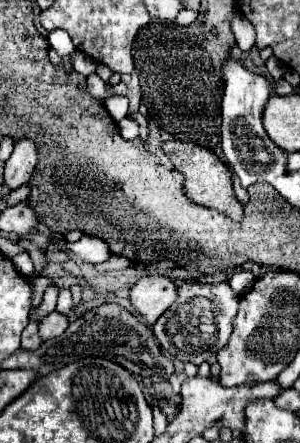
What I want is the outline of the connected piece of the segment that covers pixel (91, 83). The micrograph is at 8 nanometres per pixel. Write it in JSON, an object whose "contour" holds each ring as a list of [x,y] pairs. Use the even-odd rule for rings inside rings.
{"contour":[[[98,74],[88,76],[88,90],[90,90],[90,94],[92,94],[94,98],[100,98],[100,100],[104,100],[104,98],[108,96],[108,86],[100,80]]]}

